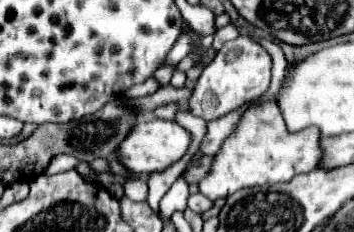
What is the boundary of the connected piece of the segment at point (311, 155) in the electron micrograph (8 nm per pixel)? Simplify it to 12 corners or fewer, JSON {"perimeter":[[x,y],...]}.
{"perimeter":[[281,47],[271,89],[241,117],[199,191],[211,201],[247,187],[287,183],[317,169],[317,127],[291,133],[273,95]]}

